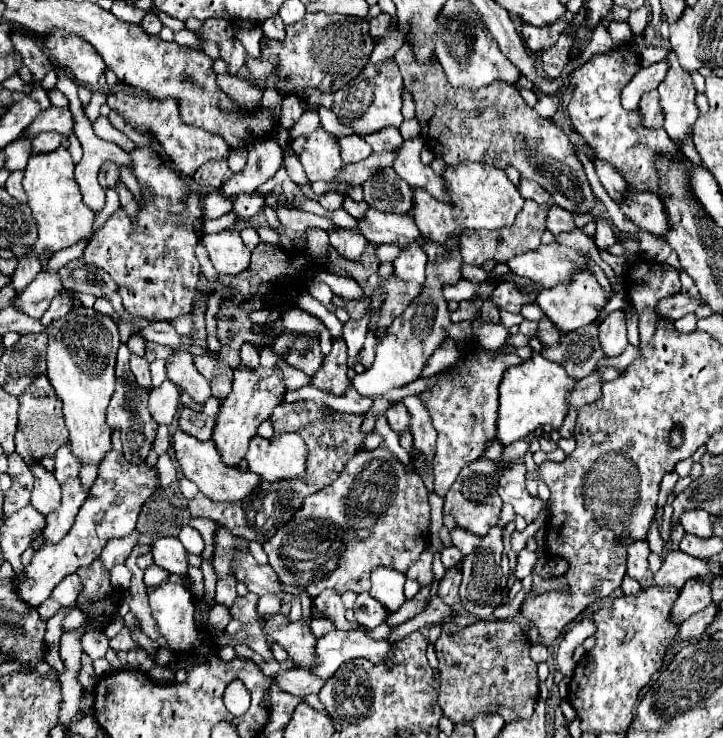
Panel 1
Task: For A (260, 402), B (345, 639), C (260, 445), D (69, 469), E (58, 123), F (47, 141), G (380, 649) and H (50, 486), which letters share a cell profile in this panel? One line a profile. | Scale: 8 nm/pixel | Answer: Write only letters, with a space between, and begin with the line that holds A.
A
B G
C
D
E
F
H

